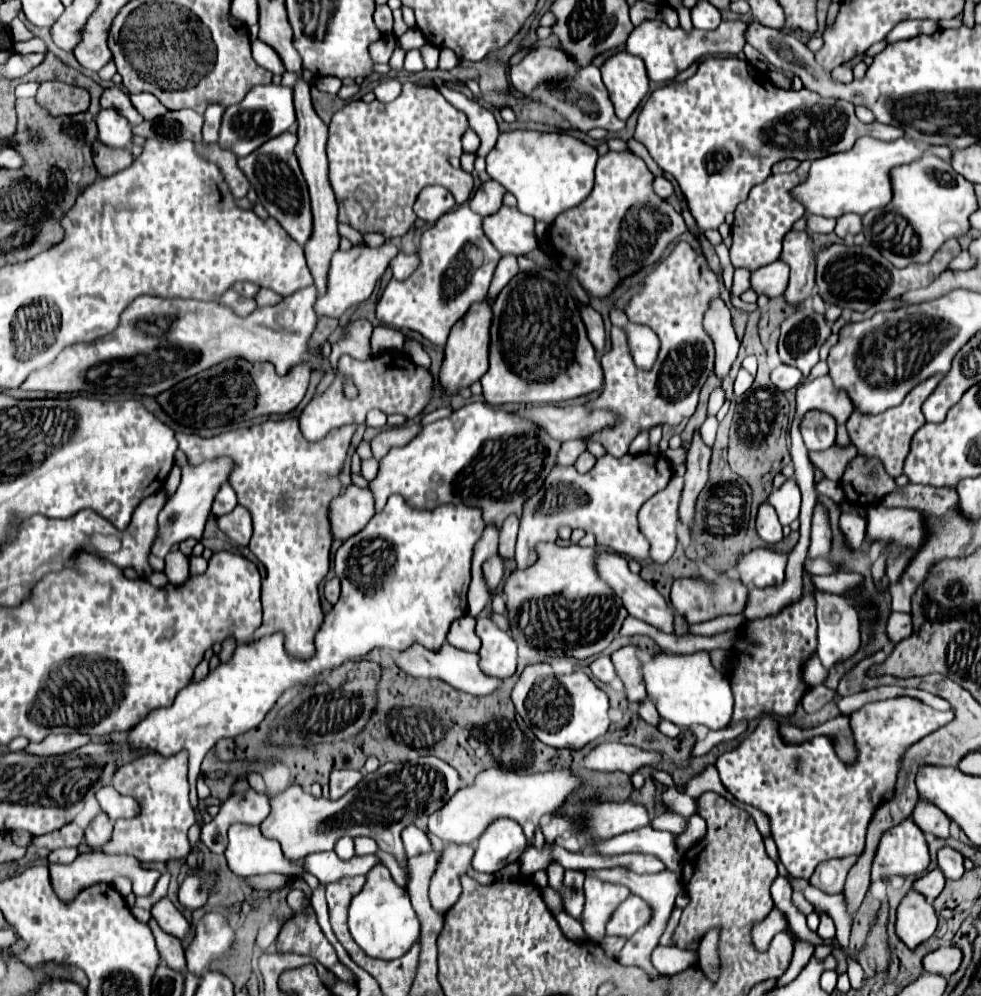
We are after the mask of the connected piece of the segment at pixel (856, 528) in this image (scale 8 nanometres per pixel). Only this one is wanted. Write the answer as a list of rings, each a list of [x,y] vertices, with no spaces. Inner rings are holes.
[[[850,504],[850,506],[852,506],[852,510],[848,510],[840,516],[840,528],[842,528],[848,544],[854,550],[858,550],[866,538],[866,518],[858,514],[860,504]]]

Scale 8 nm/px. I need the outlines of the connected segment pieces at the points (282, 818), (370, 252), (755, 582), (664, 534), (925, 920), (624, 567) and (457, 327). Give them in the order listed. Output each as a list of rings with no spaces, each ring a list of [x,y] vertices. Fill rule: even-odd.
[[[424,756],[404,764],[386,762],[376,772],[366,774],[364,782],[334,802],[328,798],[314,798],[302,786],[292,784],[280,794],[268,794],[272,810],[262,822],[262,834],[278,840],[284,856],[292,862],[312,852],[334,848],[336,840],[342,836],[370,836],[376,840],[378,848],[390,852],[408,874],[408,858],[400,844],[400,832],[412,824],[416,816],[422,816],[426,808],[432,808],[432,812],[442,808],[458,788],[458,772],[436,756]]]
[[[366,242],[364,244],[354,244],[350,250],[336,250],[332,256],[330,264],[330,274],[328,274],[328,290],[324,296],[316,300],[316,314],[318,316],[330,316],[330,318],[340,318],[350,306],[356,306],[364,300],[370,298],[376,282],[382,278],[386,272],[390,260],[398,254],[398,248],[394,242],[384,242],[378,248],[370,248]]]
[[[756,548],[738,558],[736,570],[744,586],[768,588],[778,586],[784,582],[784,568],[786,568],[788,554],[776,552],[770,548]]]
[[[674,476],[670,484],[646,500],[638,512],[638,524],[650,542],[650,558],[658,564],[668,562],[676,550],[676,520],[682,486],[684,480]]]
[[[908,890],[908,894],[900,900],[896,908],[896,936],[914,950],[920,942],[928,940],[936,928],[938,918],[934,914],[934,908],[922,894],[916,890]]]
[[[598,550],[596,556],[594,556],[594,564],[596,564],[598,576],[606,584],[610,584],[610,588],[614,588],[614,594],[618,598],[622,598],[622,604],[624,604],[624,608],[628,610],[630,616],[634,616],[638,620],[644,620],[644,622],[660,628],[662,632],[674,632],[674,626],[672,626],[672,608],[666,604],[666,600],[660,596],[660,592],[652,584],[648,584],[638,574],[628,570],[628,562],[626,562],[624,556],[618,556],[618,554],[608,552],[608,550]]]
[[[484,298],[458,324],[454,324],[448,342],[446,342],[446,354],[444,354],[444,364],[440,370],[440,382],[446,386],[450,396],[458,394],[458,388],[470,386],[480,380],[480,376],[488,370],[488,348],[490,348],[490,320],[492,320],[492,304]]]

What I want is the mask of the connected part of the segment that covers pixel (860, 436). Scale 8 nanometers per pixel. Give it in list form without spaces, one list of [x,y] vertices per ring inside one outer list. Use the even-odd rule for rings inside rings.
[[[936,374],[936,376],[928,378],[926,382],[918,384],[904,398],[902,404],[898,404],[894,408],[888,408],[882,414],[870,416],[870,414],[852,412],[852,416],[846,422],[846,428],[848,428],[848,434],[850,434],[852,444],[858,448],[858,454],[860,456],[866,456],[866,458],[878,458],[882,462],[882,466],[884,466],[884,470],[886,470],[888,476],[892,476],[892,478],[900,476],[902,474],[904,460],[906,460],[906,456],[910,452],[910,440],[916,434],[916,430],[926,422],[924,420],[924,414],[922,414],[922,402],[932,394],[932,390],[938,386],[938,382],[942,378],[944,378],[942,374]]]

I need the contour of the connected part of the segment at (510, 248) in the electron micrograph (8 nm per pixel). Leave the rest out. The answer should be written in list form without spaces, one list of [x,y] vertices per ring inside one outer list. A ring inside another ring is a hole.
[[[502,206],[496,214],[486,216],[482,220],[482,230],[502,256],[522,256],[538,246],[534,236],[534,218],[520,214],[512,206]]]

